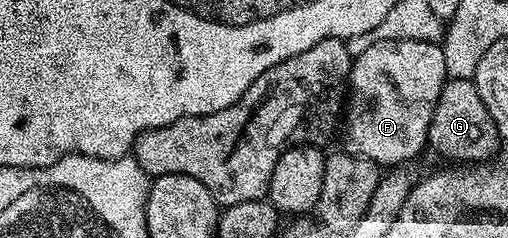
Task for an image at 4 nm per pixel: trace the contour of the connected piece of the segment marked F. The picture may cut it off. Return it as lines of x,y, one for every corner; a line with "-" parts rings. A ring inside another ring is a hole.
376,39
373,47
365,47
361,55
357,55
351,62
351,75
349,78
349,100
345,105
345,129
347,125
347,141
350,152
361,156
368,157
380,167
399,167
404,163
411,163
415,156
422,149
428,148
427,136
429,135
429,123
433,119
433,107
437,107
437,99
443,90
443,84
449,80
445,69
445,55
443,54
442,44
433,41
414,41
413,39

